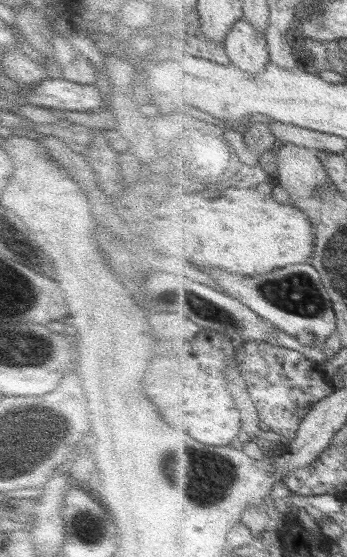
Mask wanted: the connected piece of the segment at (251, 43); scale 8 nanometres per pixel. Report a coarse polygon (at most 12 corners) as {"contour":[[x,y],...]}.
{"contour":[[247,17],[226,41],[231,61],[261,73],[272,62],[268,39]]}

